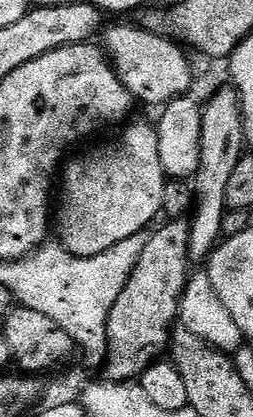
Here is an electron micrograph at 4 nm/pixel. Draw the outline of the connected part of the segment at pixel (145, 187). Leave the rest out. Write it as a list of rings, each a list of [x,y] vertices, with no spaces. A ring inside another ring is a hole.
[[[128,123],[121,128],[122,140],[119,141],[118,147],[102,147],[91,155],[82,155],[74,160],[71,158],[61,172],[62,208],[59,211],[57,208],[56,211],[56,231],[58,227],[58,235],[62,238],[59,239],[61,246],[73,255],[92,257],[104,253],[104,249],[112,249],[112,245],[146,231],[155,222],[153,219],[162,215],[164,185],[168,178],[160,165],[155,124]]]

